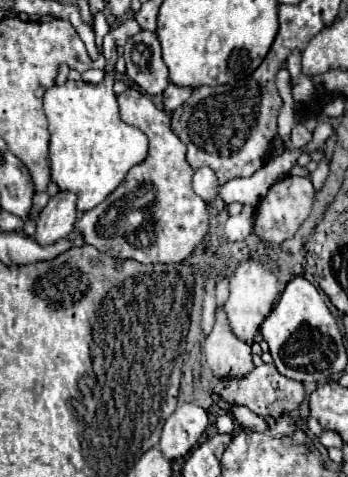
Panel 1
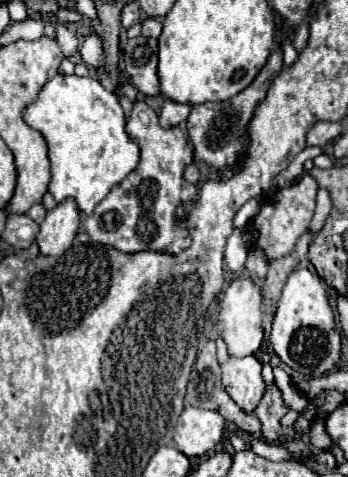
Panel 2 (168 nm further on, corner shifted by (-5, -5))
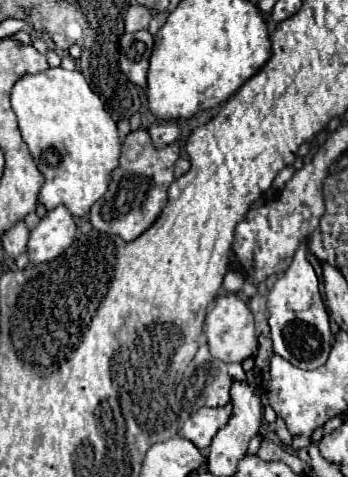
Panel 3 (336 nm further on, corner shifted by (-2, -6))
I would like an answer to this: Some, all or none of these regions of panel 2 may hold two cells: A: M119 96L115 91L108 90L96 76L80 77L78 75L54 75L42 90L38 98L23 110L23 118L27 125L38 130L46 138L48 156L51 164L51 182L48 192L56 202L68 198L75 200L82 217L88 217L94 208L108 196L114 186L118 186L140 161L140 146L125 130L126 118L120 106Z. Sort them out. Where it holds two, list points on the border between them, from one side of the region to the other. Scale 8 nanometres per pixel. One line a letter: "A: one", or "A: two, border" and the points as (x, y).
A: one

